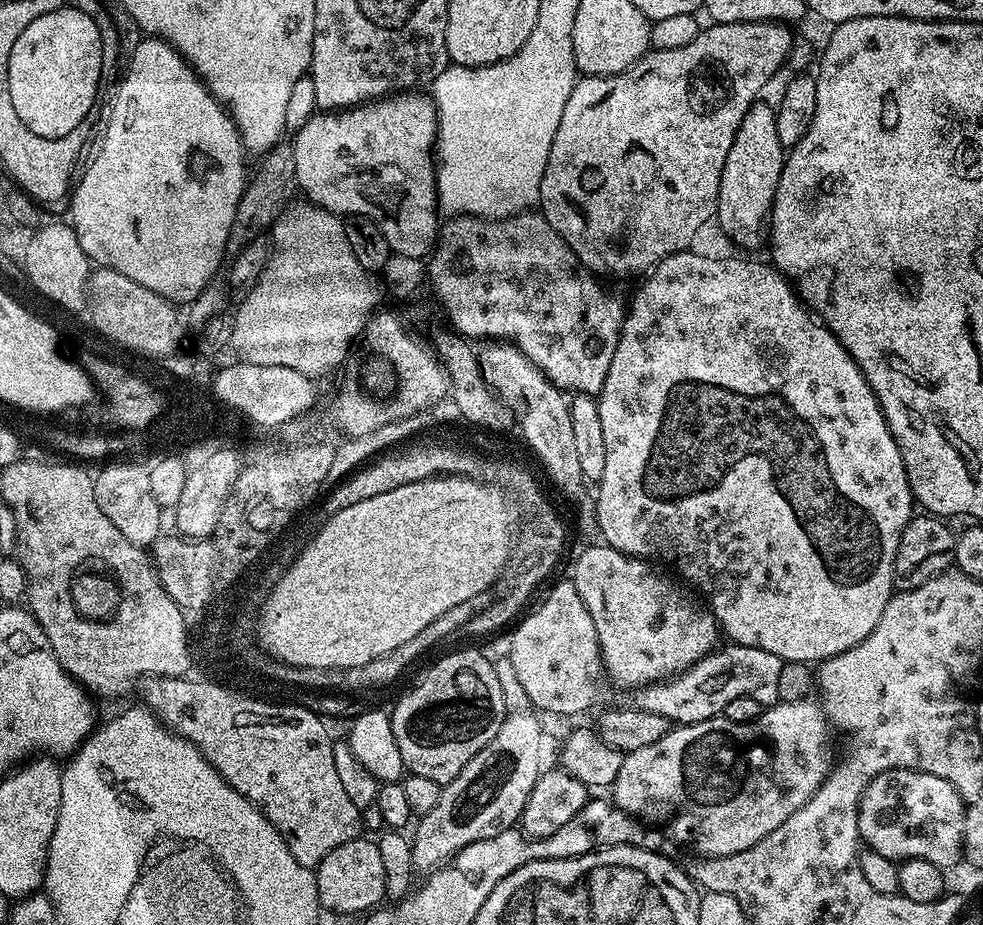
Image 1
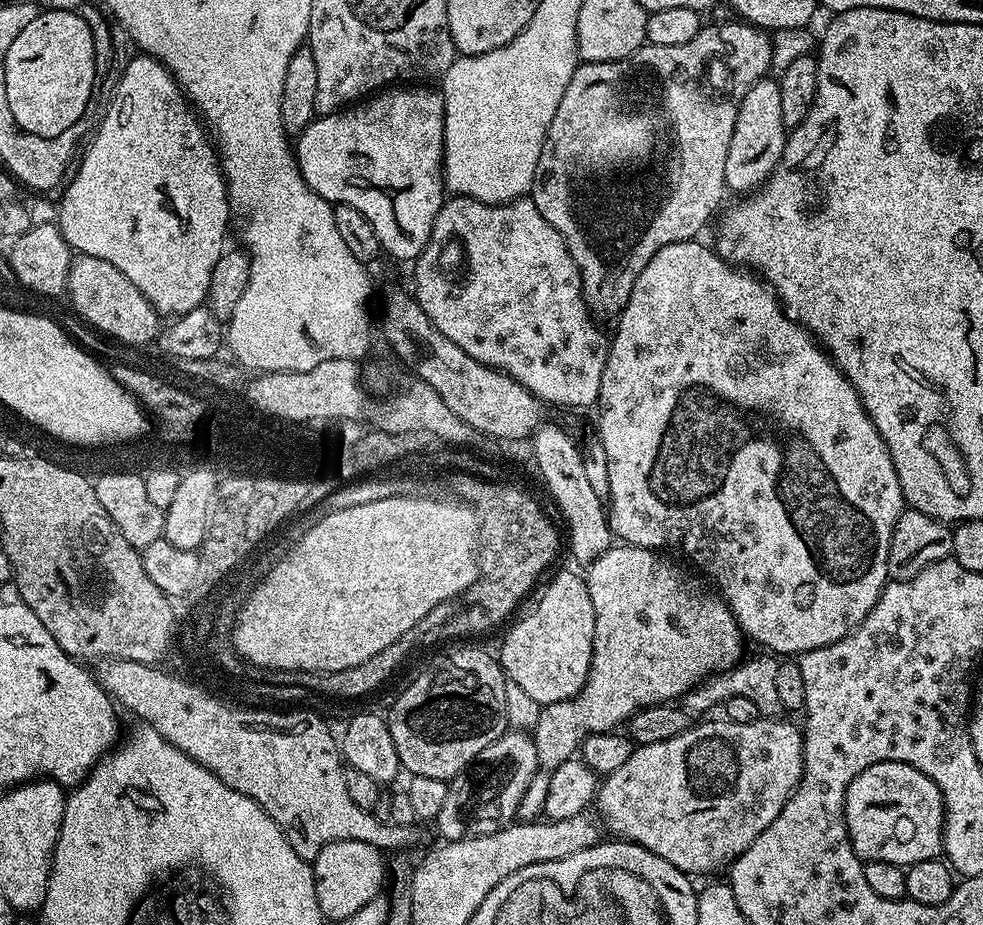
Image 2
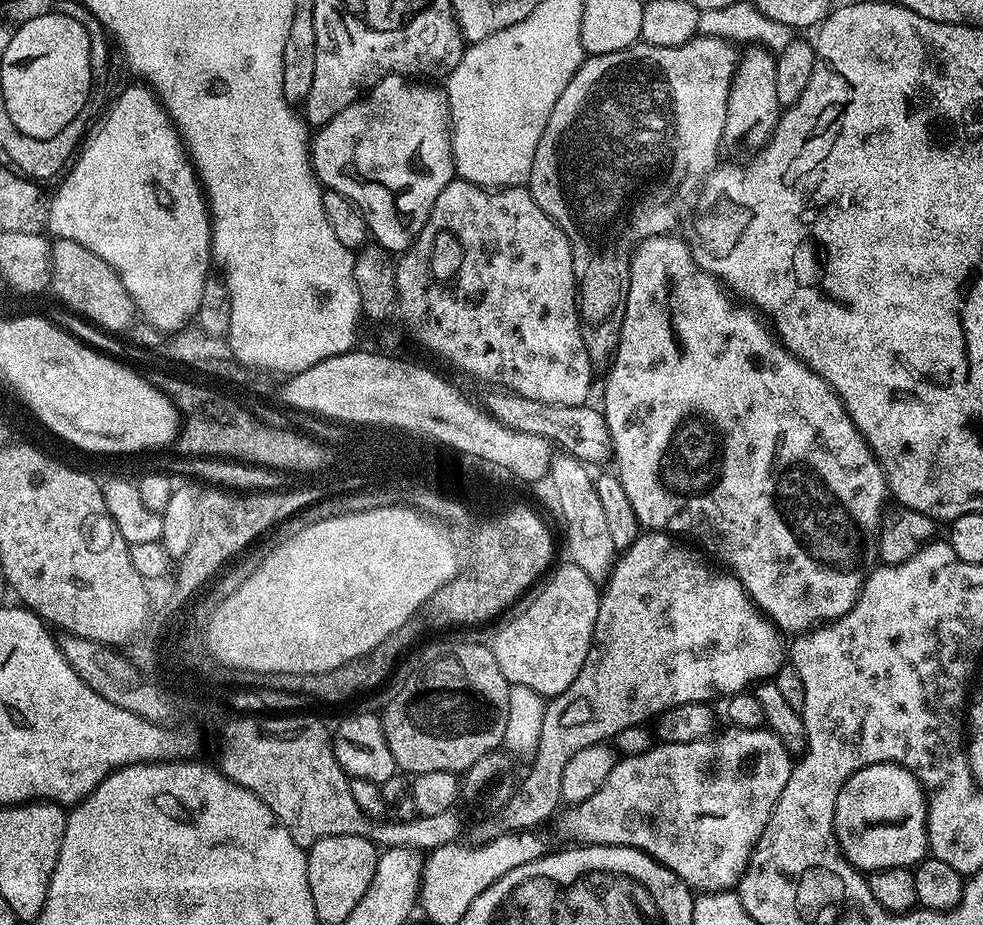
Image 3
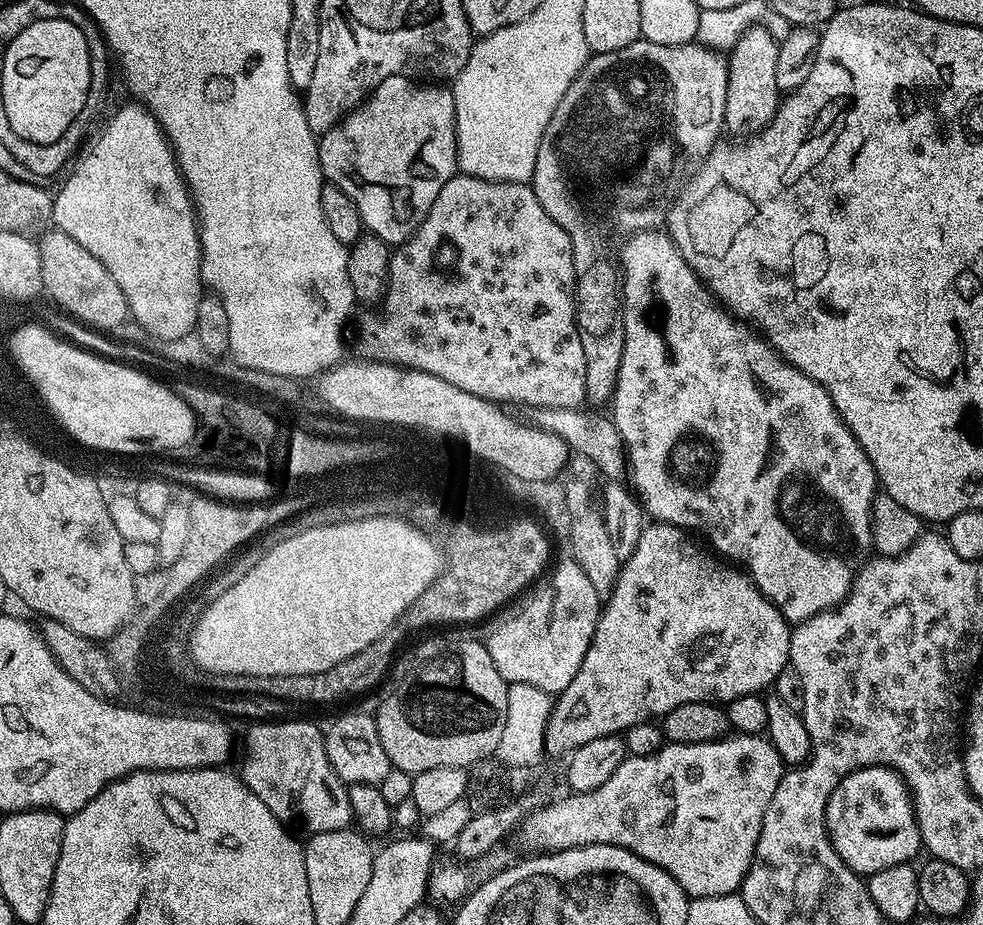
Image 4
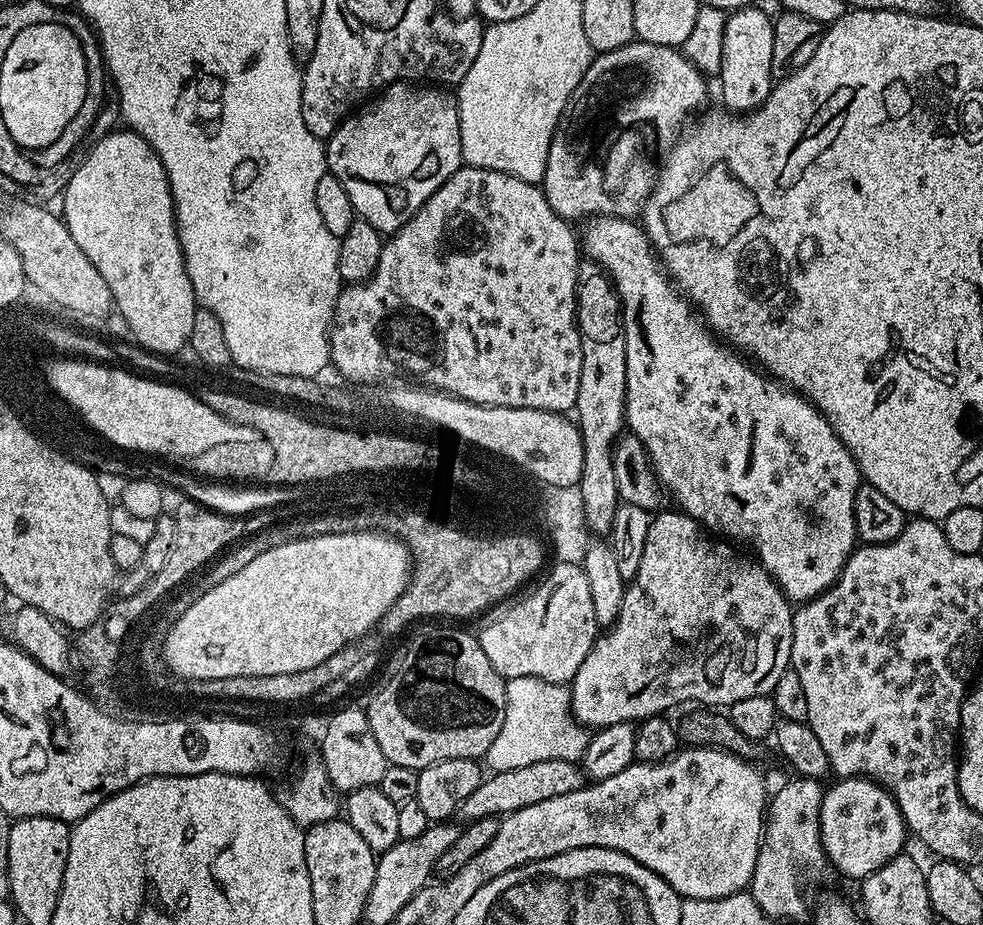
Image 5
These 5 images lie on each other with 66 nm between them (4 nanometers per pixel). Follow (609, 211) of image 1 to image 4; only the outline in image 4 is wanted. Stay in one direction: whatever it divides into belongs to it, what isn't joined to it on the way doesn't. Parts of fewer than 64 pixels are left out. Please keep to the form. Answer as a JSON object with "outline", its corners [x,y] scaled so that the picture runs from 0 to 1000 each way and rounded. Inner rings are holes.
{"outline":[[[657,42],[646,43],[641,50],[633,50],[633,54],[605,57],[594,74],[584,84],[580,97],[568,110],[568,119],[564,119],[564,128],[555,136],[555,145],[551,145],[551,154],[547,158],[547,171],[543,175],[543,188],[539,201],[551,218],[551,227],[576,249],[582,263],[582,278],[586,293],[586,356],[588,365],[592,365],[592,383],[596,383],[596,432],[600,438],[617,438],[623,431],[623,423],[629,409],[629,396],[633,391],[633,374],[637,370],[637,352],[635,351],[635,312],[633,310],[633,290],[629,284],[629,265],[645,251],[666,248],[674,243],[678,229],[671,226],[675,212],[667,204],[667,195],[659,187],[659,169],[663,173],[672,173],[671,182],[680,186],[684,182],[683,173],[688,169],[688,159],[696,160],[700,169],[714,171],[729,155],[731,143],[737,138],[737,120],[739,119],[739,89],[741,88],[741,66],[729,53],[720,52],[717,48],[705,45],[694,50],[669,50]]]}

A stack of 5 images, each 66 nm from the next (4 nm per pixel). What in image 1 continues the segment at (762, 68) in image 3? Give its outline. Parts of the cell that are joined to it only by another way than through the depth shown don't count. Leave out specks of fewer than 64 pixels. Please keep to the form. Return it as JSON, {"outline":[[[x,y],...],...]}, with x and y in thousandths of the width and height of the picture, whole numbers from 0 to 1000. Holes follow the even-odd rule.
{"outline":[[[776,110],[765,112],[751,136],[751,145],[747,145],[743,166],[739,166],[726,235],[727,241],[732,241],[733,249],[753,268],[769,268],[776,259],[778,263],[778,243],[785,232],[799,168],[800,161],[791,154],[789,117]]]}

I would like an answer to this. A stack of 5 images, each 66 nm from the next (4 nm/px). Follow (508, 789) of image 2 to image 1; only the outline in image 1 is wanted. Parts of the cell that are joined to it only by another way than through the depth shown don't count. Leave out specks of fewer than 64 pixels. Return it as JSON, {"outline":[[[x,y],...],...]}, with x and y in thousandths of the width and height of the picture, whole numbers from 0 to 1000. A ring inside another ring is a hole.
{"outline":[[[541,768],[522,770],[514,774],[507,794],[503,794],[503,798],[494,802],[494,806],[486,811],[486,815],[482,815],[482,819],[474,824],[474,828],[470,828],[466,841],[449,851],[448,862],[442,876],[437,876],[437,880],[426,883],[422,892],[423,901],[417,904],[420,939],[424,944],[443,943],[474,915],[482,910],[490,910],[494,906],[503,906],[503,902],[511,902],[516,895],[525,895],[528,892],[529,882],[551,834],[549,821],[553,817],[553,787],[549,784],[548,776],[550,777]]]}

